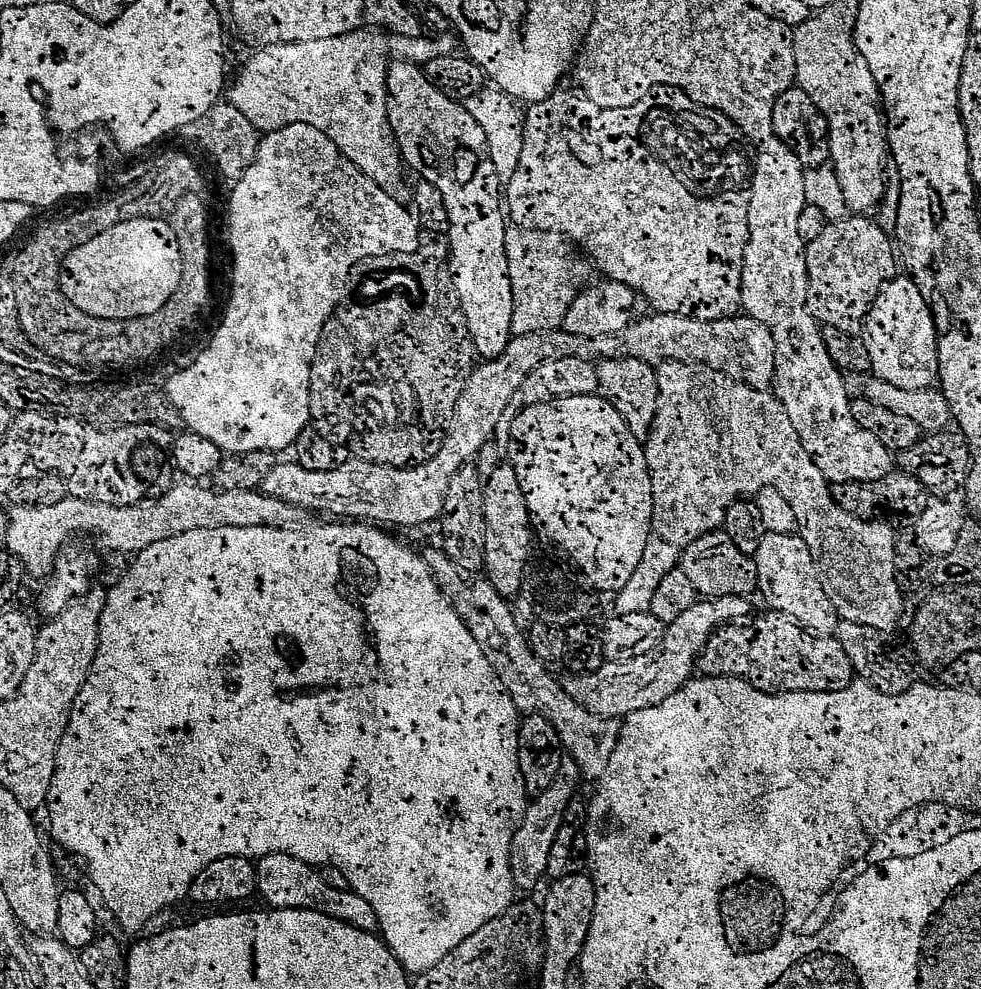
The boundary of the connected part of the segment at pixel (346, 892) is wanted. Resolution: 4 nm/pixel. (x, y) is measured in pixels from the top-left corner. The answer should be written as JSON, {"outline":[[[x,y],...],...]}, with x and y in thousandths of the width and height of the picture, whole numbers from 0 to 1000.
{"outline":[[[296,865],[266,866],[259,874],[259,902],[273,913],[270,915],[274,919],[303,918],[304,920],[327,922],[376,944],[382,943],[386,939],[385,928],[381,924],[377,912],[373,912],[373,908],[369,908],[364,902],[351,896],[341,898],[340,895],[333,894],[325,885],[329,886],[319,875]]]}

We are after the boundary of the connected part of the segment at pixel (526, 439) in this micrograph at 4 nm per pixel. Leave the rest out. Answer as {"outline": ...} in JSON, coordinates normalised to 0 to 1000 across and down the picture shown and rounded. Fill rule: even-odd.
{"outline":[[[615,399],[601,400],[575,400],[572,404],[562,404],[556,408],[539,408],[533,414],[535,417],[522,429],[522,446],[518,449],[517,464],[528,481],[528,487],[532,491],[532,499],[536,504],[538,521],[541,529],[547,535],[555,537],[555,542],[563,550],[568,550],[581,565],[587,569],[587,574],[596,582],[598,594],[609,600],[622,599],[628,601],[636,595],[646,578],[650,576],[654,568],[655,557],[662,543],[666,541],[665,533],[665,484],[661,478],[661,468],[656,462],[656,453],[653,446],[642,439],[638,427],[630,419],[628,412]]]}

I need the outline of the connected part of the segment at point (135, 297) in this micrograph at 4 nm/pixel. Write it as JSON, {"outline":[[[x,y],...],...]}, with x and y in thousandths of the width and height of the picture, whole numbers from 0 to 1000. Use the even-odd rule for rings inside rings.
{"outline":[[[171,222],[119,224],[100,241],[80,249],[60,275],[66,303],[101,324],[136,324],[157,317],[173,305],[187,279],[181,241]]]}

